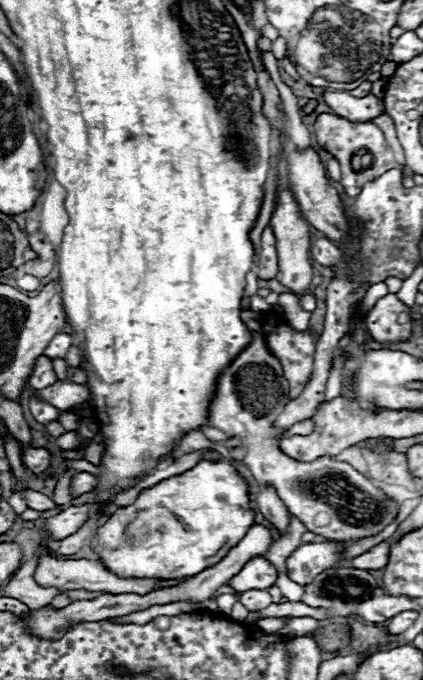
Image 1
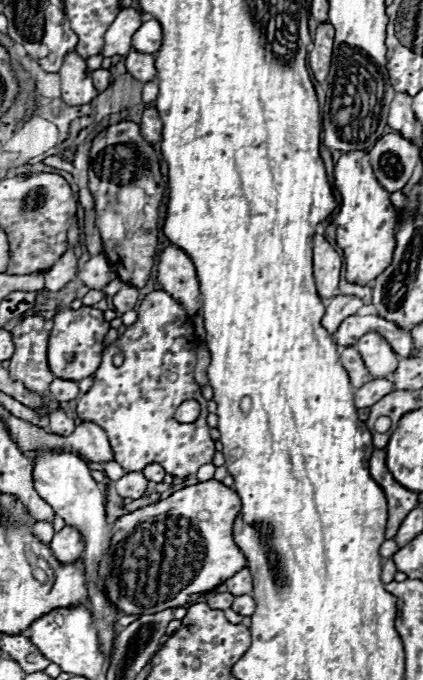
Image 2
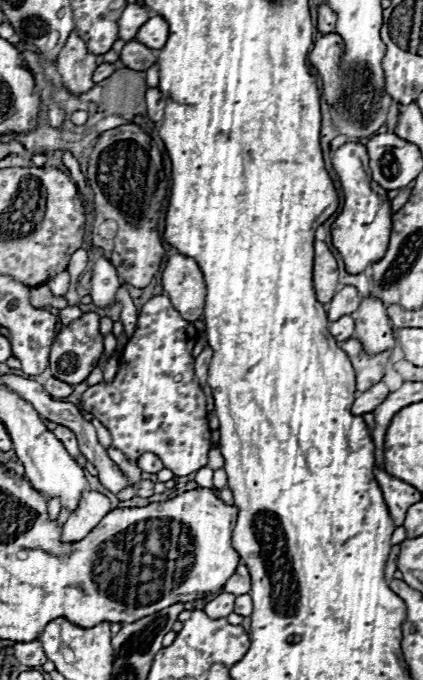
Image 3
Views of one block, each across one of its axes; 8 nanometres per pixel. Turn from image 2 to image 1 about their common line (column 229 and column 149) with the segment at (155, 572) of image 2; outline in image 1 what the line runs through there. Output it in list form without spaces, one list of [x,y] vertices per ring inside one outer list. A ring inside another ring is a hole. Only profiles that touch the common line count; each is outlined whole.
[[[222,460],[222,462],[200,462],[196,464],[192,470],[184,472],[184,474],[178,474],[178,476],[172,476],[172,478],[166,478],[162,482],[158,482],[156,486],[152,488],[144,488],[138,498],[130,504],[130,506],[122,506],[118,508],[114,514],[108,516],[108,520],[96,528],[96,534],[92,538],[92,550],[98,554],[98,560],[106,566],[106,570],[110,570],[112,574],[118,574],[120,578],[168,578],[170,572],[174,572],[176,568],[186,568],[186,576],[196,576],[198,572],[218,564],[230,548],[234,548],[246,534],[246,530],[252,526],[254,522],[254,510],[250,508],[250,498],[248,498],[248,486],[246,482],[242,480],[242,476],[236,472],[236,468],[228,462],[228,460]]]

